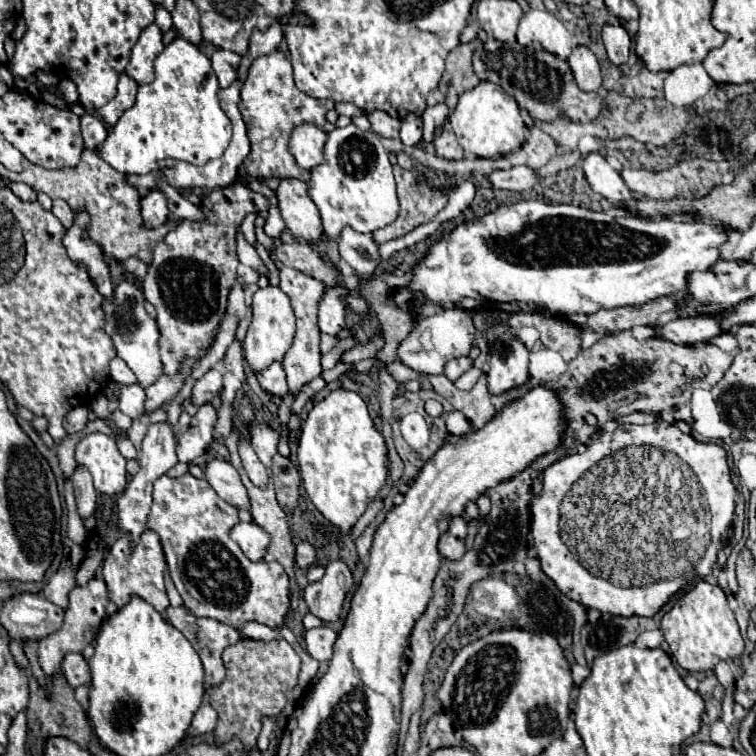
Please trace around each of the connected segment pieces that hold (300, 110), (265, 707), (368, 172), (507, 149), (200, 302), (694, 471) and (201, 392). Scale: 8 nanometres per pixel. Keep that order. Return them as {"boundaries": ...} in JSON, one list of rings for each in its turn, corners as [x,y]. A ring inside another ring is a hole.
{"boundaries":[[[[275,51],[271,55],[263,55],[261,59],[255,59],[241,89],[241,111],[249,125],[249,141],[251,141],[251,153],[243,161],[245,171],[255,179],[295,177],[301,181],[309,181],[309,171],[301,169],[295,163],[293,155],[289,153],[287,147],[289,137],[291,131],[301,123],[313,123],[323,127],[325,113],[333,107],[335,103],[313,99],[295,87],[293,67],[289,63],[289,51]]],[[[241,639],[233,647],[223,651],[223,663],[227,669],[225,681],[209,689],[211,707],[217,711],[219,721],[215,727],[215,741],[227,743],[233,737],[239,737],[247,747],[257,745],[261,719],[265,715],[279,715],[285,707],[289,693],[297,685],[297,675],[301,671],[301,659],[293,647],[285,641],[255,641]]],[[[353,123],[345,129],[331,131],[325,143],[325,161],[311,169],[309,195],[321,213],[327,235],[327,240],[319,248],[326,252],[331,265],[339,269],[340,256],[333,245],[341,233],[341,227],[351,225],[359,233],[371,233],[397,219],[397,185],[393,179],[389,155],[381,145],[381,137],[373,131],[361,131]]],[[[481,81],[475,89],[465,91],[459,97],[459,103],[453,111],[453,115],[449,117],[451,129],[457,135],[459,145],[475,155],[475,157],[501,157],[511,153],[513,149],[521,147],[521,143],[525,141],[525,123],[521,119],[517,101],[509,95],[505,95],[505,91],[501,87],[497,87],[495,83],[485,83]]],[[[231,183],[223,189],[211,191],[203,199],[201,211],[207,215],[205,223],[181,221],[177,229],[169,231],[165,241],[155,247],[153,263],[143,279],[143,293],[157,309],[157,327],[161,333],[159,353],[165,375],[175,375],[185,357],[201,357],[209,349],[213,331],[225,317],[227,297],[237,277],[239,259],[235,229],[245,215],[267,209],[267,197],[253,193],[245,185],[237,187],[237,183]]],[[[659,419],[651,425],[619,425],[613,433],[601,431],[583,453],[563,457],[543,471],[543,491],[531,501],[531,513],[535,513],[531,533],[543,573],[563,595],[587,609],[619,617],[653,617],[679,589],[685,589],[697,573],[706,576],[717,563],[714,544],[719,548],[725,544],[737,495],[725,461],[723,447],[699,443],[691,435],[683,435],[677,425],[667,427]],[[653,441],[661,441],[663,447],[657,449]],[[635,443],[651,443],[651,447],[633,447]]],[[[211,369],[211,371],[207,371],[197,383],[195,383],[195,387],[193,387],[193,405],[197,405],[197,407],[201,407],[203,403],[209,403],[209,401],[213,401],[215,397],[217,397],[217,393],[221,391],[221,387],[223,387],[223,375],[219,373],[219,371],[215,371],[215,369]]]]}

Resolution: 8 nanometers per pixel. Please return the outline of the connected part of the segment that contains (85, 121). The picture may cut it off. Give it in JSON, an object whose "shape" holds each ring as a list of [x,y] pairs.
{"shape":[[[89,113],[81,117],[81,133],[83,133],[87,149],[99,149],[101,143],[107,139],[105,123],[99,117]]]}

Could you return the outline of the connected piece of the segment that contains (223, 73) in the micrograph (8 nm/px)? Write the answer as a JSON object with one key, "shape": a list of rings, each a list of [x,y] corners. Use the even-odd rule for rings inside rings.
{"shape":[[[215,51],[211,63],[215,69],[215,75],[219,79],[219,85],[225,89],[237,79],[237,67],[239,67],[241,57],[231,53],[231,51]]]}

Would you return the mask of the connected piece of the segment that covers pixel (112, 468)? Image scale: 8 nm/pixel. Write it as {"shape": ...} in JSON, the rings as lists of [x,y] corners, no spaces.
{"shape":[[[89,433],[77,443],[75,463],[91,473],[99,495],[115,497],[127,485],[125,459],[121,457],[117,443],[103,433]]]}

